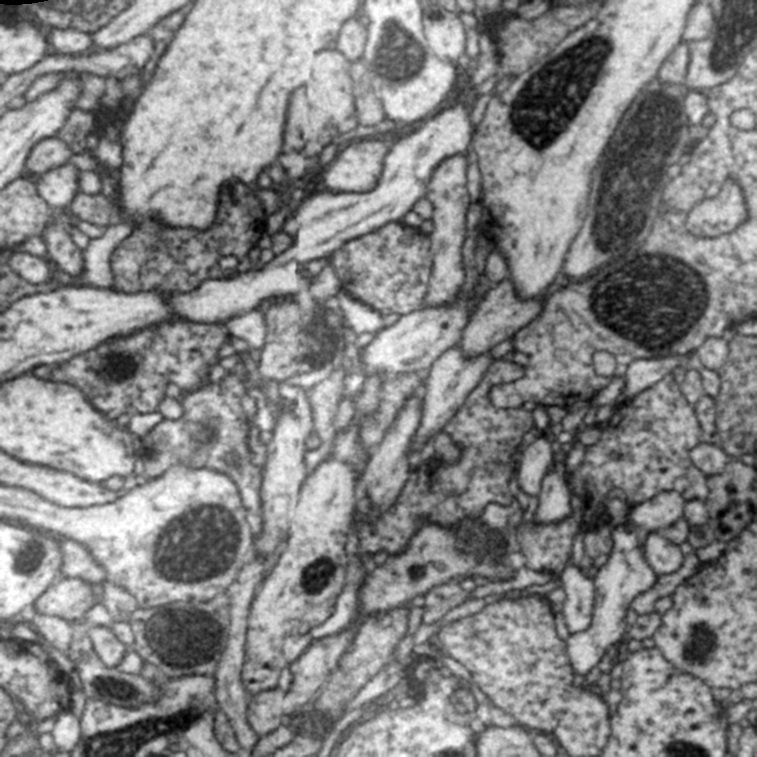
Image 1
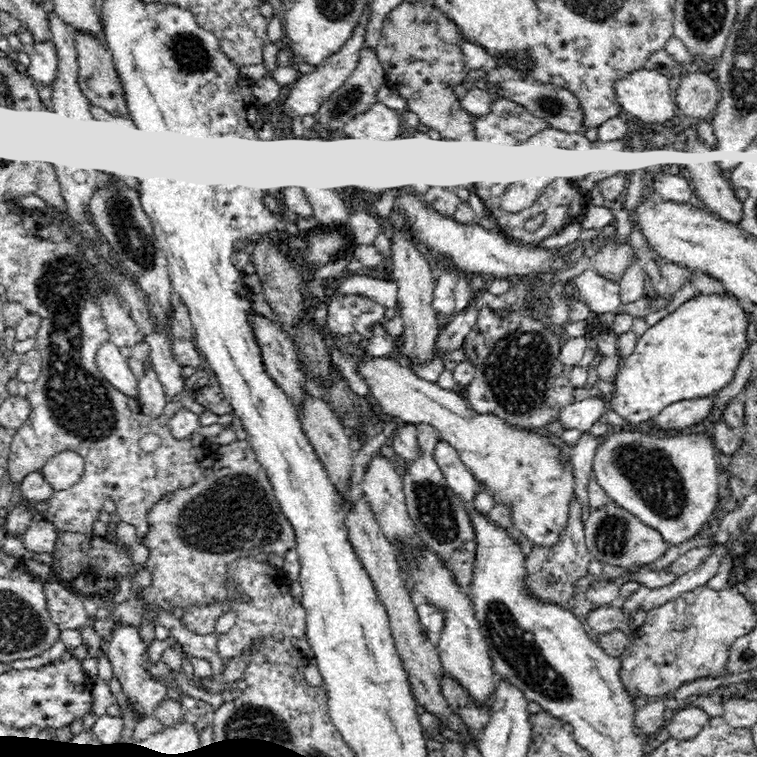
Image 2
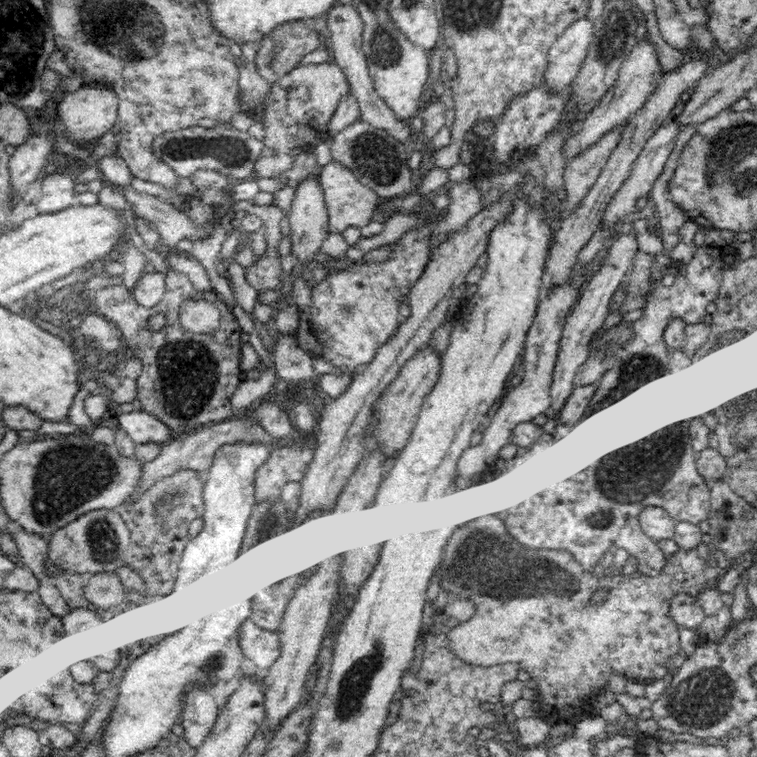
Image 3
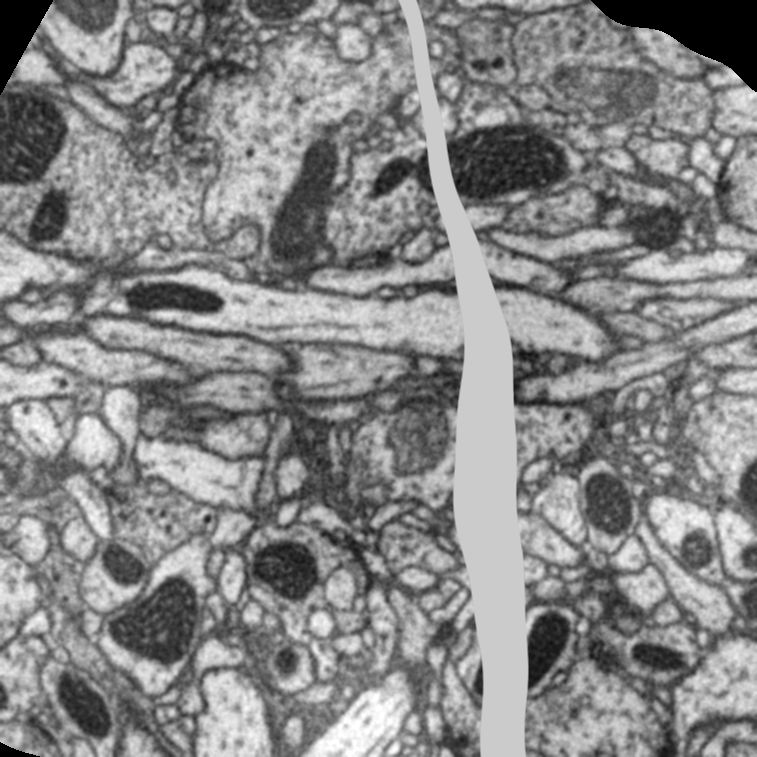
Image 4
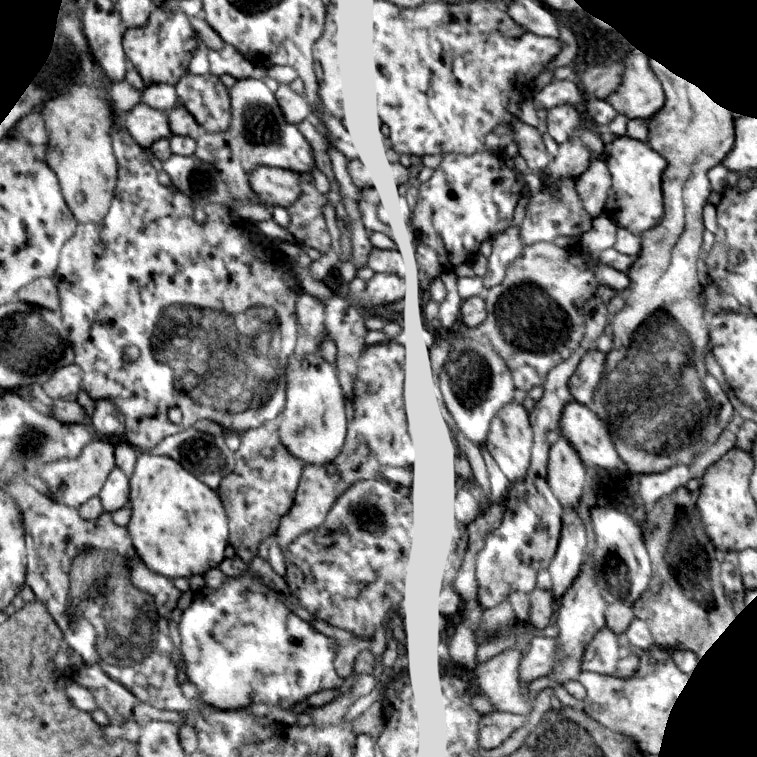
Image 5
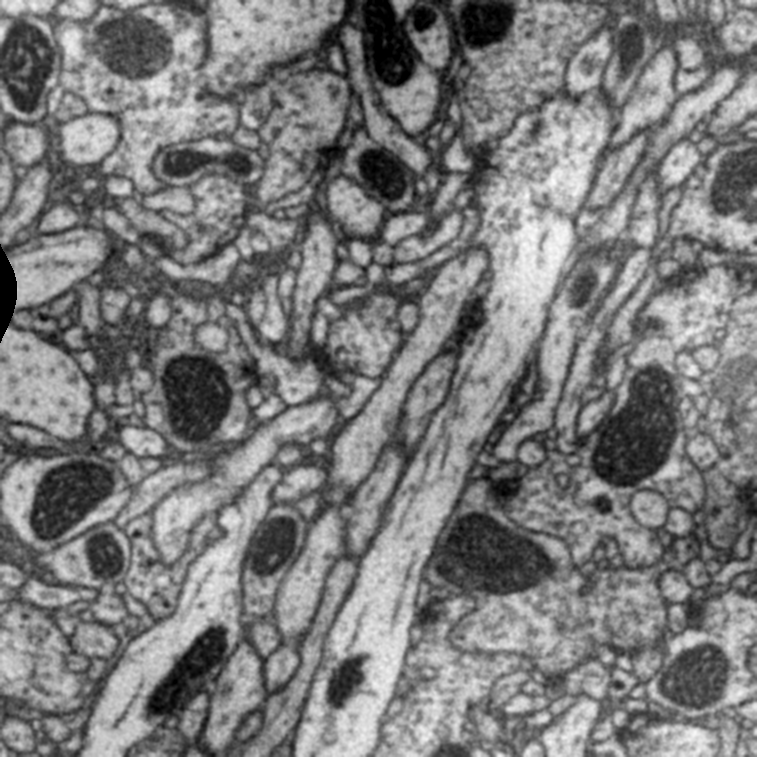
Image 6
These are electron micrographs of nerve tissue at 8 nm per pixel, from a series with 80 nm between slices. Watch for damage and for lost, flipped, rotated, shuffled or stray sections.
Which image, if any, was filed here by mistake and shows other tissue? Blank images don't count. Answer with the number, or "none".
5

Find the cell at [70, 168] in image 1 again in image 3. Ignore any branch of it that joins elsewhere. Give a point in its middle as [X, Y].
[83, 116]

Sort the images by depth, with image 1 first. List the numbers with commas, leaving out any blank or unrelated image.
1, 2, 6, 3, 4

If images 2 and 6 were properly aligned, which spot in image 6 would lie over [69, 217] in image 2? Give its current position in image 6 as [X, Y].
[653, 259]

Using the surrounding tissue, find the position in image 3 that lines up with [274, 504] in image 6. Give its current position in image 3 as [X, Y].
[265, 486]

